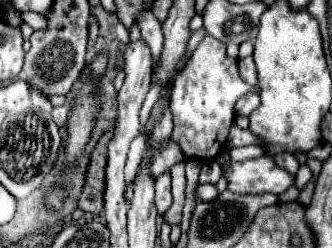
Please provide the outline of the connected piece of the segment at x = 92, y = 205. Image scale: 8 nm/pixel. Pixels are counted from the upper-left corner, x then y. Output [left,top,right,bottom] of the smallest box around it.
[80,125,114,213]

